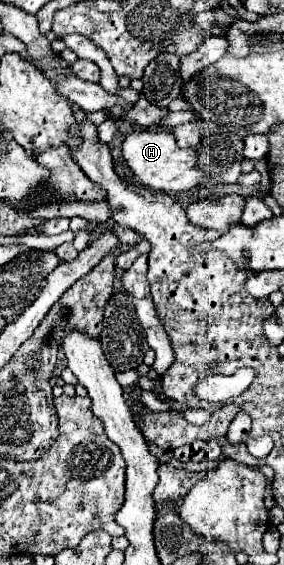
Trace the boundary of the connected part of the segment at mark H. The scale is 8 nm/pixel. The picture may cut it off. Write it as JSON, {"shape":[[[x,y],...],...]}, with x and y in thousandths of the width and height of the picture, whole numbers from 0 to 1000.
{"shape":[[[472,232],[472,235],[444,239],[444,246],[430,253],[430,278],[451,288],[451,296],[472,303],[486,320],[507,331],[528,331],[542,338],[577,338],[577,342],[669,338],[725,310],[697,296],[690,264],[669,264],[669,260],[634,264],[599,232]]]}

